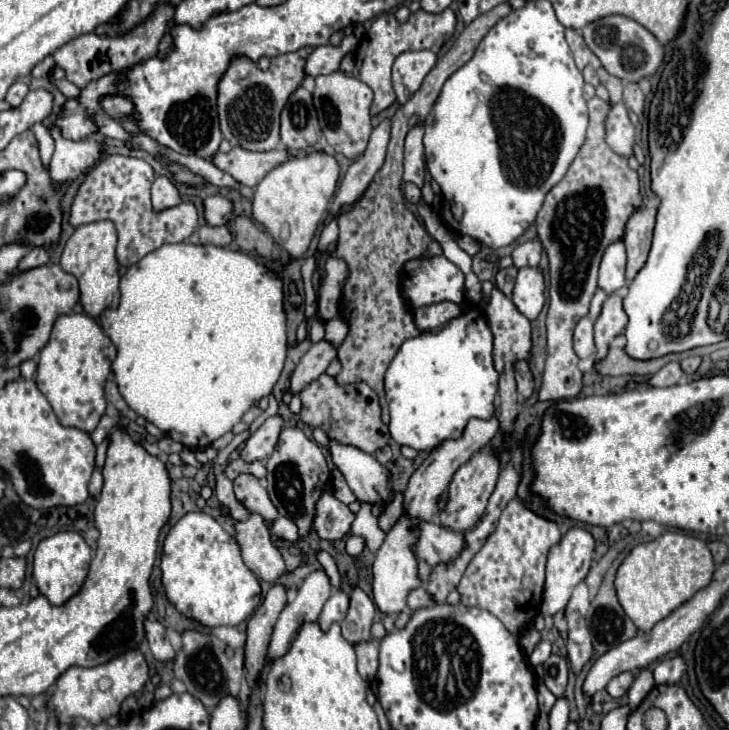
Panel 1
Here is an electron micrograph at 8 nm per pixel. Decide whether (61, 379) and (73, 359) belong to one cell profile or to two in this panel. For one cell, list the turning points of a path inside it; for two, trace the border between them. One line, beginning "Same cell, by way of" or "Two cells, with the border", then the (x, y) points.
Same cell, by way of (71, 372)

